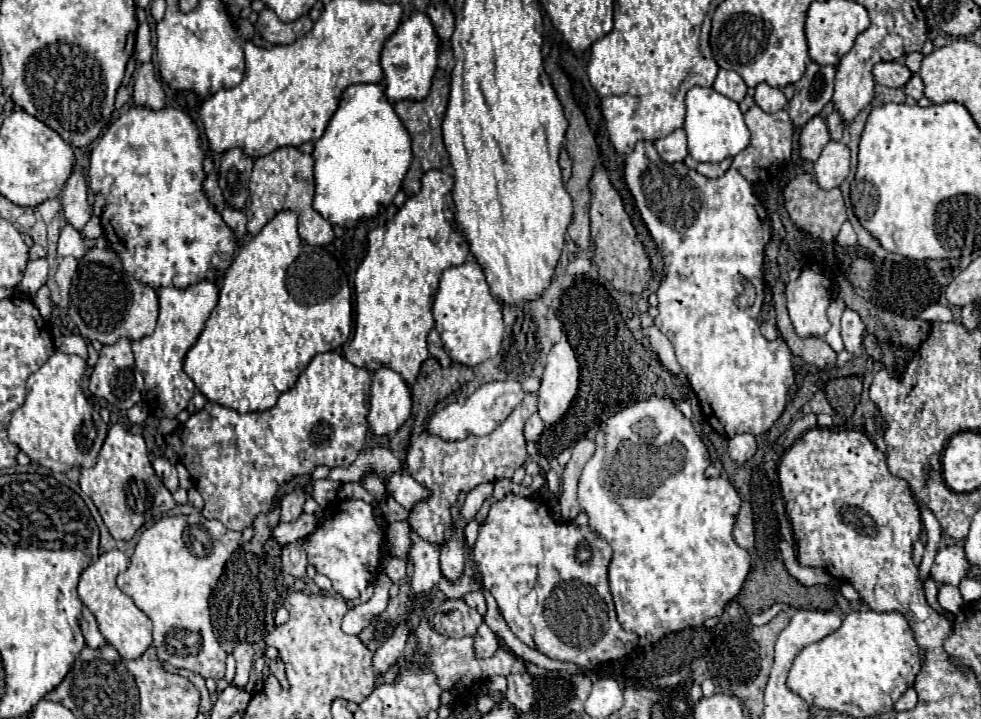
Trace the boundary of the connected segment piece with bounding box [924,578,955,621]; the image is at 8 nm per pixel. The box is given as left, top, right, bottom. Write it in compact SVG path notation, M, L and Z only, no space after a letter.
M928 578L928 580L924 582L924 592L926 592L926 600L928 600L928 604L930 604L930 606L932 606L936 612L946 615L950 621L954 620L955 615L940 608L940 604L938 604L938 598L936 598L936 594L938 594L938 584L936 584L932 578Z

